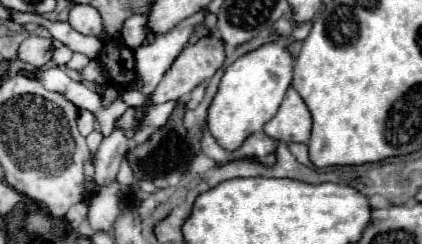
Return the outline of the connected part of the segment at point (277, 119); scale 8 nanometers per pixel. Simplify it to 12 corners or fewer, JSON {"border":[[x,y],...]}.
{"border":[[293,87],[263,131],[281,143],[309,141],[311,113]]}

